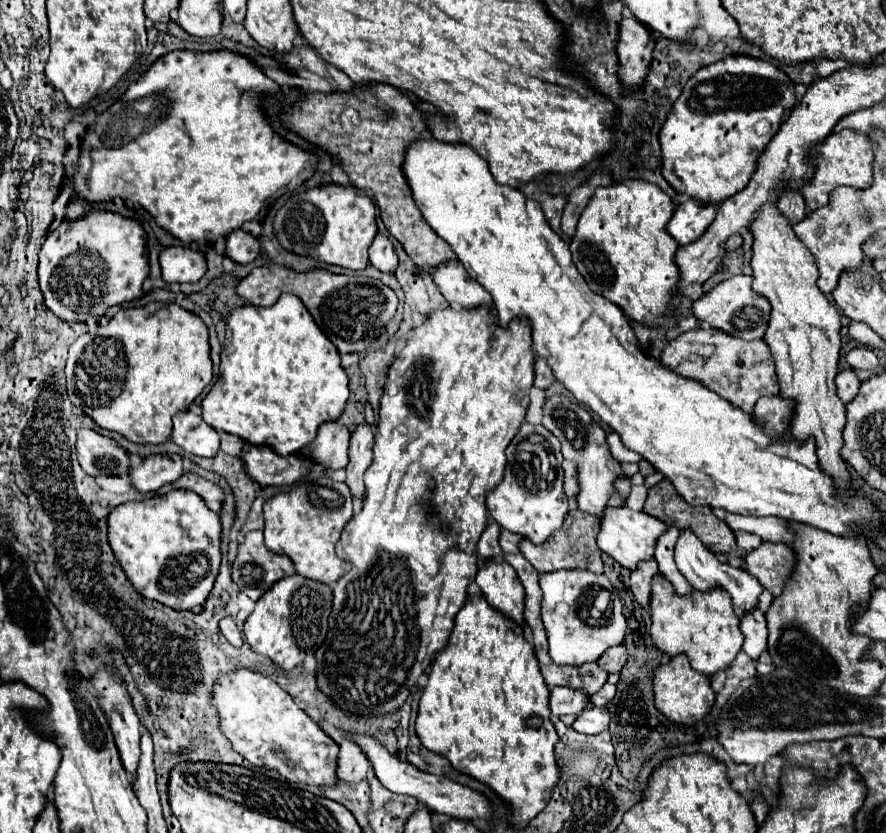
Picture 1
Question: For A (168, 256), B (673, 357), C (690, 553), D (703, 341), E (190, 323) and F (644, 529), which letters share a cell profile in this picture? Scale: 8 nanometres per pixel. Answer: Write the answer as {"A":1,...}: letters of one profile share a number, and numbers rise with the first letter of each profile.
{"A":1,"B":2,"C":3,"D":2,"E":4,"F":5}

